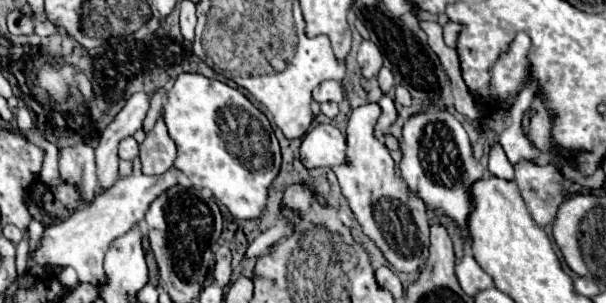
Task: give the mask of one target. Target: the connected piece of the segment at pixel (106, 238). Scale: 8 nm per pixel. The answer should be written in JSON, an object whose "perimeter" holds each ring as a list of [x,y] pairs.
{"perimeter":[[[168,170],[162,176],[144,176],[144,174],[130,174],[126,178],[120,178],[110,190],[100,194],[90,206],[84,210],[72,214],[68,220],[60,224],[46,226],[44,234],[40,236],[38,248],[28,252],[30,264],[40,266],[52,266],[52,268],[64,268],[72,266],[78,272],[80,282],[90,282],[94,286],[104,282],[104,268],[102,258],[114,242],[114,238],[120,238],[122,234],[130,232],[140,220],[144,220],[144,214],[154,198],[158,198],[164,190],[176,184],[176,176]]]}

